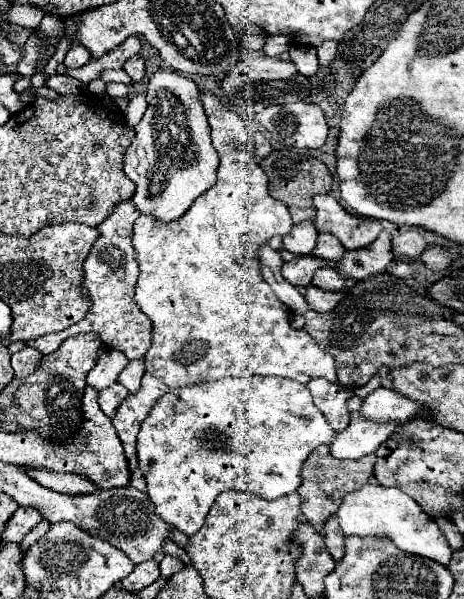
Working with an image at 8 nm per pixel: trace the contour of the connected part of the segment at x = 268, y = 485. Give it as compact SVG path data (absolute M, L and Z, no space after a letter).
M228 377L168 391L140 427L138 461L148 481L148 495L158 507L158 517L182 533L194 535L204 525L214 499L224 491L250 491L264 499L294 493L302 483L300 469L306 457L318 445L330 445L334 435L336 431L312 403L306 385L284 377Z

